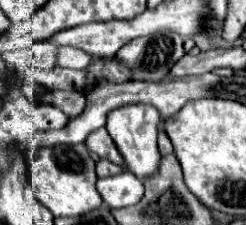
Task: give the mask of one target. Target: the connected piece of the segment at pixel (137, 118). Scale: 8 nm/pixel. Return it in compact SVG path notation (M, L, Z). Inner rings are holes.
M128 105L122 109L114 109L108 115L108 123L106 129L110 133L110 137L114 139L120 155L126 161L126 169L130 173L134 173L140 181L148 181L148 177L154 177L158 173L162 155L158 149L158 123L160 123L160 115L156 113L156 109L152 105Z

